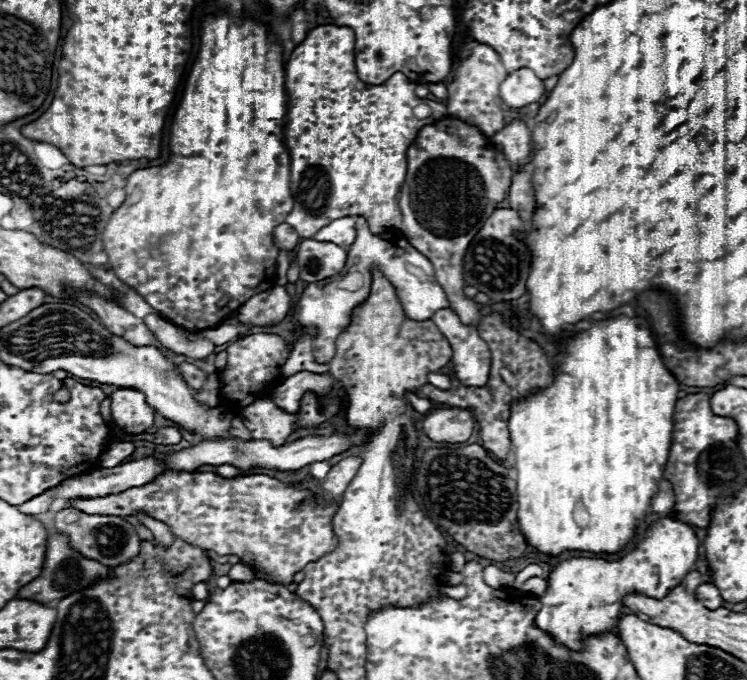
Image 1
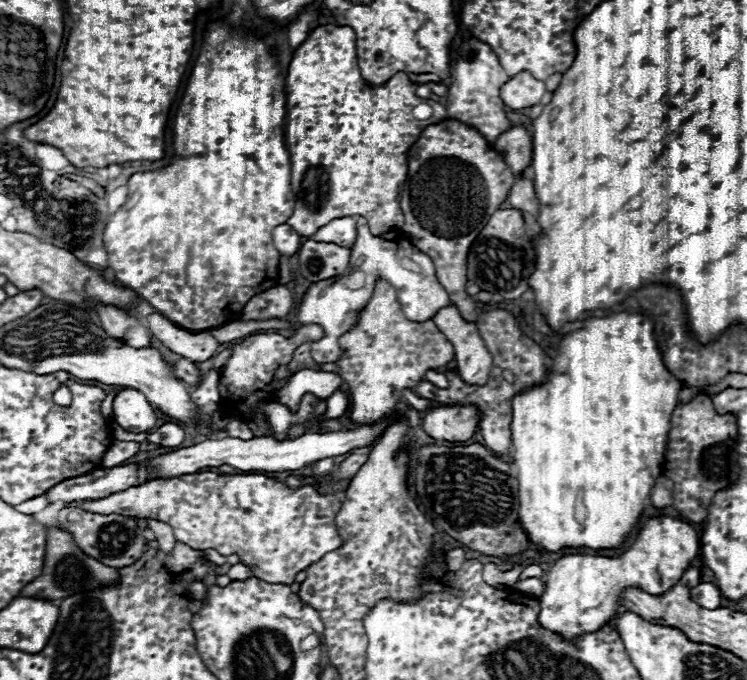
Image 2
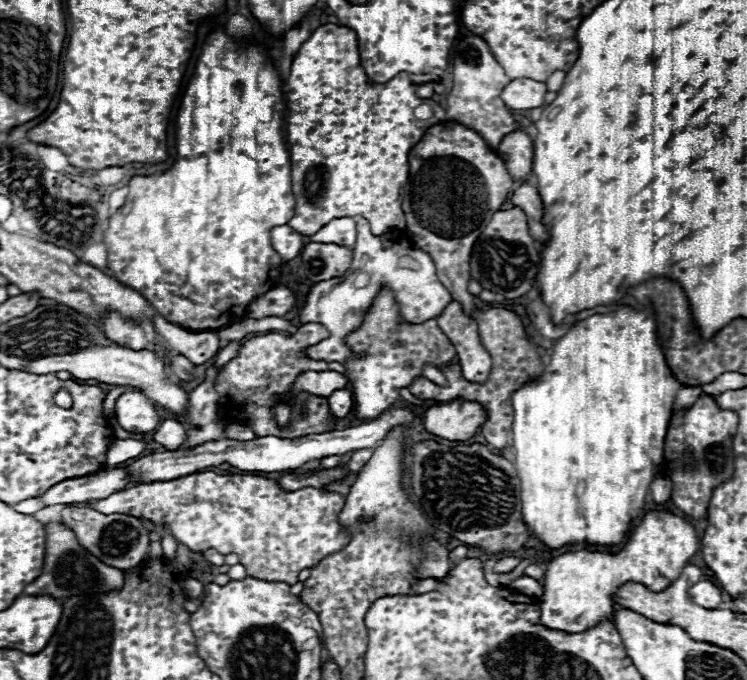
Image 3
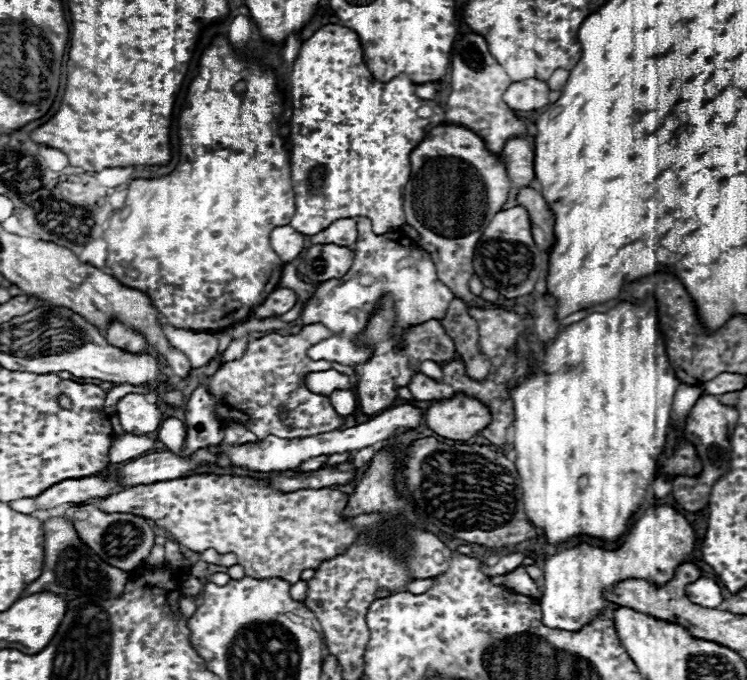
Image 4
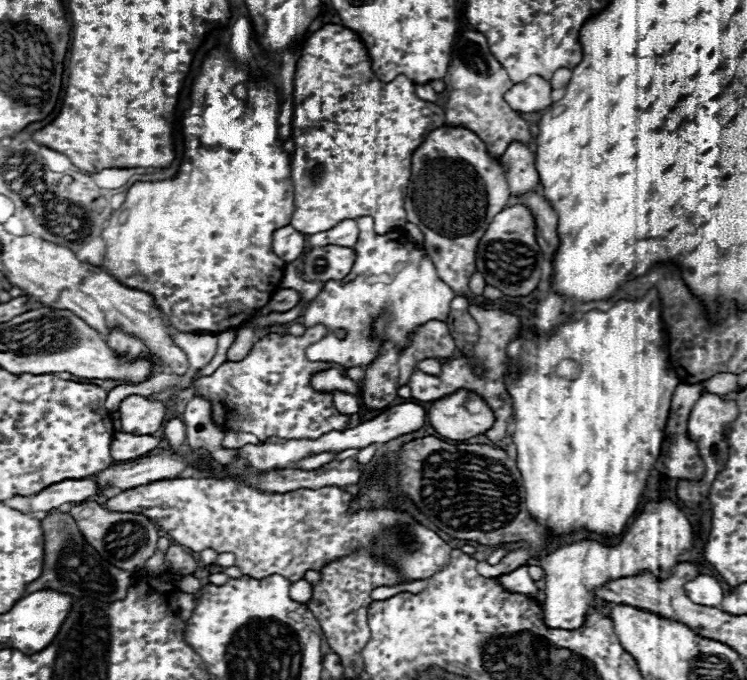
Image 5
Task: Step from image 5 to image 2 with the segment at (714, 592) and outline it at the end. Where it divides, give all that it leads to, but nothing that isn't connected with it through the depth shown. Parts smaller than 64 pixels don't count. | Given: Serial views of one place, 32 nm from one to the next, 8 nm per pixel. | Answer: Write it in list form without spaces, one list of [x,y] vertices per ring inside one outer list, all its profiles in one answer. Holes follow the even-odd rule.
[[[702,582],[702,584],[698,584],[698,586],[692,590],[692,598],[694,598],[700,606],[704,606],[704,608],[708,608],[708,610],[716,610],[716,608],[722,606],[722,594],[720,594],[718,586],[712,584],[712,582]]]

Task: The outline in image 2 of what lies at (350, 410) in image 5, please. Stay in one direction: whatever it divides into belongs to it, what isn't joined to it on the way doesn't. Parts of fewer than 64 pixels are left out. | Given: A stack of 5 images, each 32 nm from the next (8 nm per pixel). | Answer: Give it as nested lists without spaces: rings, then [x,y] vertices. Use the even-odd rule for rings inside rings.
[[[336,390],[336,392],[328,398],[328,408],[326,408],[326,414],[324,414],[320,420],[325,421],[338,418],[338,416],[342,416],[346,410],[348,410],[348,394],[346,394],[346,392]]]

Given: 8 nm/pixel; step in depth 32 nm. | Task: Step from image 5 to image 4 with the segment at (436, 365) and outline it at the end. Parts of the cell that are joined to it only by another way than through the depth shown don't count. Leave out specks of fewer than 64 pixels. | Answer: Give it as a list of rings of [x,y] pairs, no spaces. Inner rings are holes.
[[[424,362],[420,366],[420,372],[426,374],[426,376],[432,376],[432,380],[436,380],[436,382],[442,380],[442,370],[440,370],[440,366],[436,362]]]

